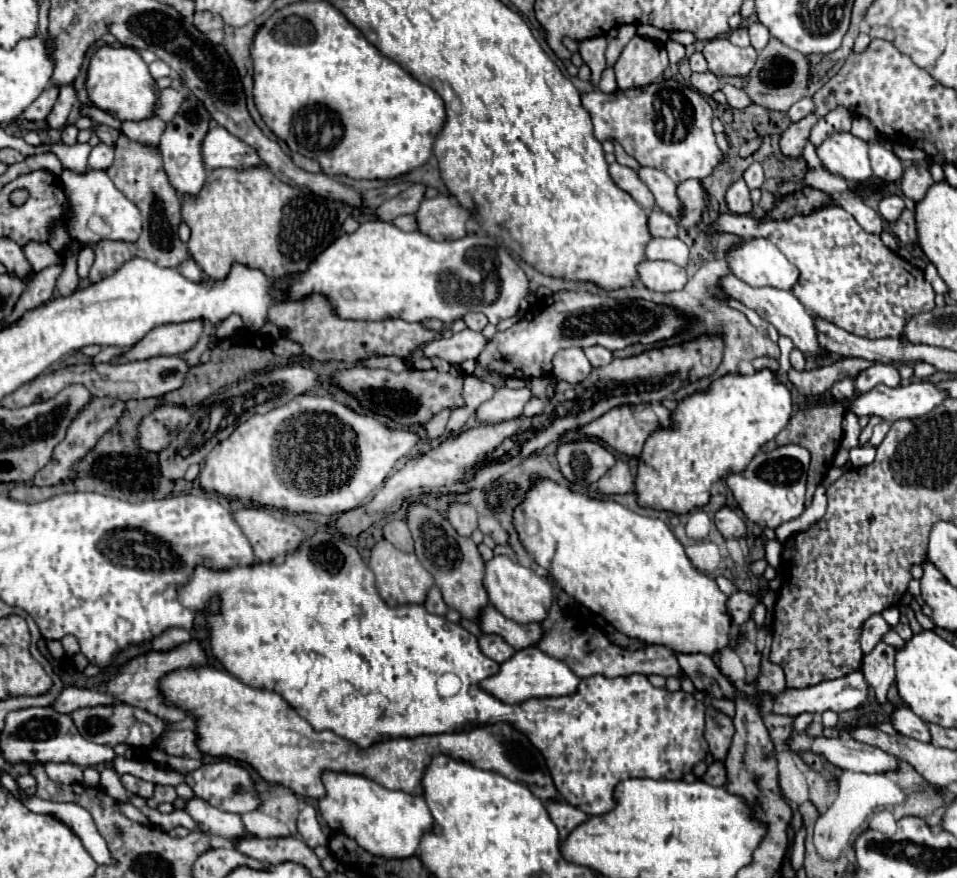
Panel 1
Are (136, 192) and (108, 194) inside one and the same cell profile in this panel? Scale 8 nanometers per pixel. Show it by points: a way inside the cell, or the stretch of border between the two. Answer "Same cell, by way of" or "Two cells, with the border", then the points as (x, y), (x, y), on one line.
Two cells, with the border (141, 232), (141, 211), (131, 200), (125, 198), (115, 188), (115, 183), (111, 182), (111, 178), (107, 176), (105, 171)

